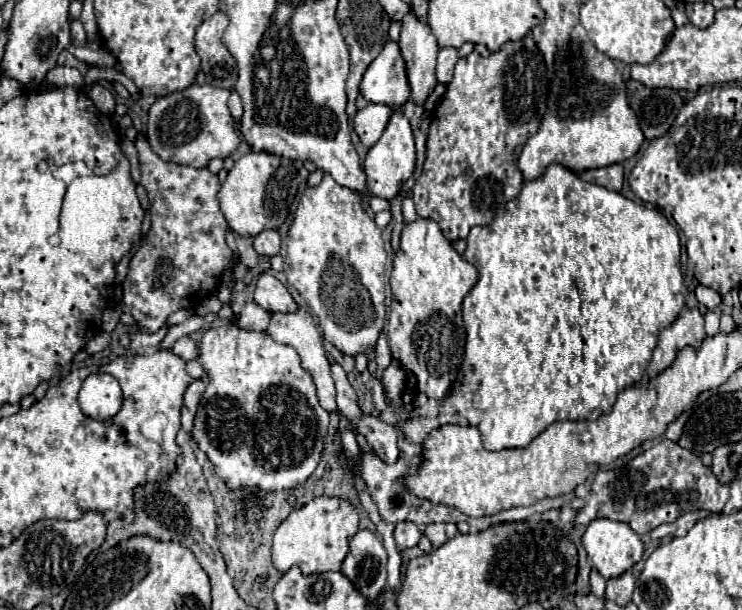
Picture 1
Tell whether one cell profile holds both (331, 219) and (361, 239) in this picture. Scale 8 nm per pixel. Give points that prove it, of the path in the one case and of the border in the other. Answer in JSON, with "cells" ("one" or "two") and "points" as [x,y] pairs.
{"cells":"one","points":[[342,232]]}

